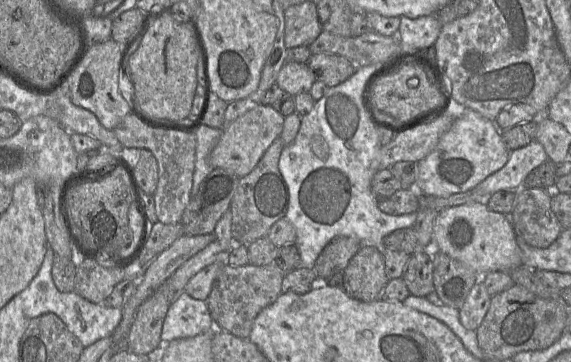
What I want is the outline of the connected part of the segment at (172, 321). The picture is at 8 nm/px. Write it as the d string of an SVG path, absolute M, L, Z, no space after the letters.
M184 291L171 302L165 315L162 331L162 343L175 339L190 338L196 335L213 332L216 329L203 300L196 300Z

